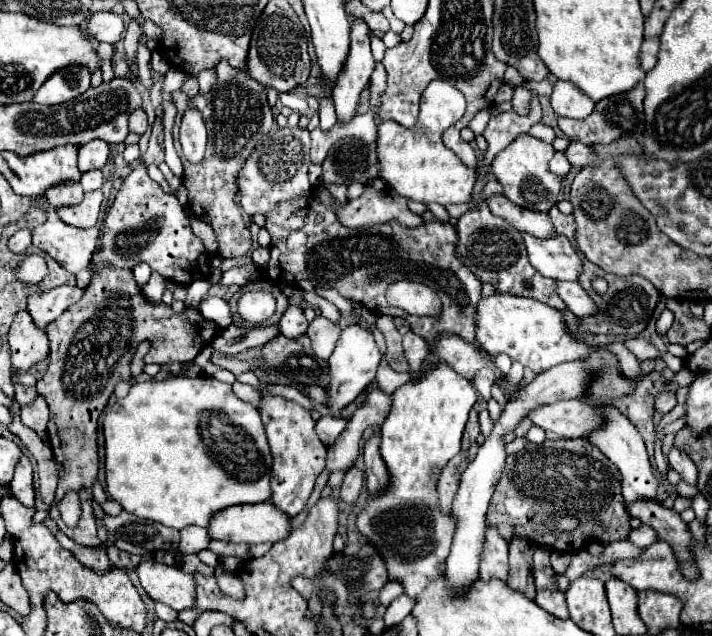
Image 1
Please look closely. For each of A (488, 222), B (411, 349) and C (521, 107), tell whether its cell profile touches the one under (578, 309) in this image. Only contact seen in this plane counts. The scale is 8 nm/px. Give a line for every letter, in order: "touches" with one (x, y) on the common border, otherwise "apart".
A: touches (559, 295)
B: apart
C: apart

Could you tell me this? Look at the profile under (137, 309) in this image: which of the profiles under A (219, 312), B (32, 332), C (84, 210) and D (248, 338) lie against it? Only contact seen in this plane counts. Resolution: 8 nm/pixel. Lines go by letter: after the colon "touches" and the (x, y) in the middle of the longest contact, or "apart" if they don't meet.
A: touches (208, 319)
B: touches (48, 343)
C: apart
D: touches (215, 336)

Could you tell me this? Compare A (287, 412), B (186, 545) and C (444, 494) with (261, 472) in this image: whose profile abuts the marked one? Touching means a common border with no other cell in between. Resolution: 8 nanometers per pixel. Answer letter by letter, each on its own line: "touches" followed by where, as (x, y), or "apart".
A: touches (270, 452)
B: touches (194, 525)
C: apart

